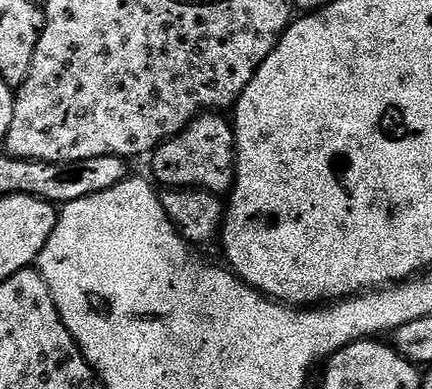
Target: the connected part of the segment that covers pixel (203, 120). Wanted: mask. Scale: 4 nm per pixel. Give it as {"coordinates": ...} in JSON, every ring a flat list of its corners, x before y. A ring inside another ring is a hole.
{"coordinates":[[220,112,202,113,175,138,161,142,150,155,151,177,164,188,208,190,217,196,231,191,236,180,236,132,224,117]]}

